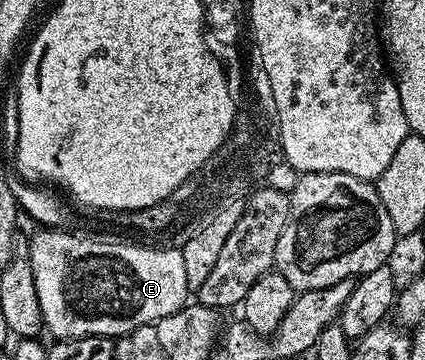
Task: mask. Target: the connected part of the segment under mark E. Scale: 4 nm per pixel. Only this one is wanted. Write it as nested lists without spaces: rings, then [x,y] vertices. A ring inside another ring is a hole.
[[[37,229],[33,235],[33,240],[29,243],[27,254],[31,261],[31,269],[35,273],[35,293],[39,293],[39,309],[43,309],[43,321],[45,331],[53,334],[54,340],[62,339],[82,339],[92,335],[104,335],[106,337],[124,337],[137,327],[142,327],[148,323],[154,323],[156,319],[167,317],[171,313],[181,310],[186,306],[187,297],[191,292],[187,285],[187,272],[183,266],[183,257],[176,246],[169,247],[166,251],[160,251],[157,247],[140,247],[137,243],[112,243],[109,239],[100,239],[97,235],[76,235],[70,229]]]

